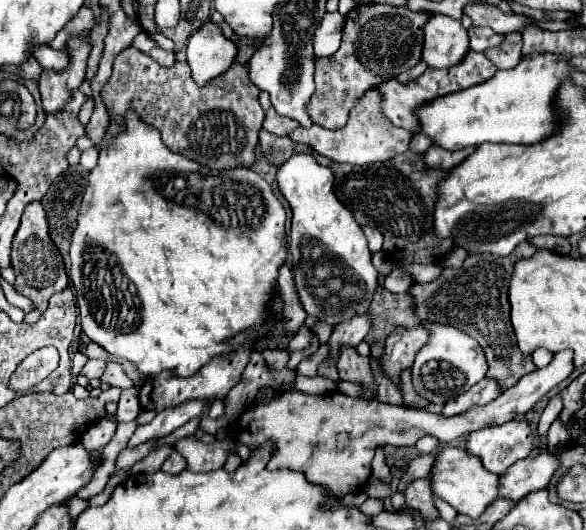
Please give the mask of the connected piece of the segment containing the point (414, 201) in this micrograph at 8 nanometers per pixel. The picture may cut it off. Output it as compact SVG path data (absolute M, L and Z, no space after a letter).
M261 129L259 133L259 147L275 167L281 167L291 155L307 153L317 159L321 165L329 165L335 173L335 195L339 201L349 207L355 221L359 225L377 227L383 237L383 251L395 261L407 263L429 263L429 257L437 257L433 249L437 249L437 239L433 235L433 207L437 201L437 183L447 175L447 171L429 169L423 165L421 155L417 153L401 153L391 161L373 163L373 165L347 165L347 163L333 163L325 157L317 155L311 147L293 143L289 137L279 137Z

